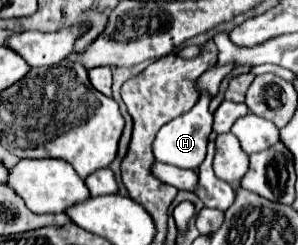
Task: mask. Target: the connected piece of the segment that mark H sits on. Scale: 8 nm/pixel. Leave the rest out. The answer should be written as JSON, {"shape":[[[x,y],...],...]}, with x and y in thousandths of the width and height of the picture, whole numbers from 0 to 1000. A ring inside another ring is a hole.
{"shape":[[[678,380],[671,412],[617,469],[591,478],[584,494],[557,502],[530,543],[510,584],[510,624],[517,649],[537,665],[564,665],[604,690],[664,690],[671,665],[691,641],[691,592],[698,592],[698,551],[711,535],[711,461],[698,453],[705,388]]]}

